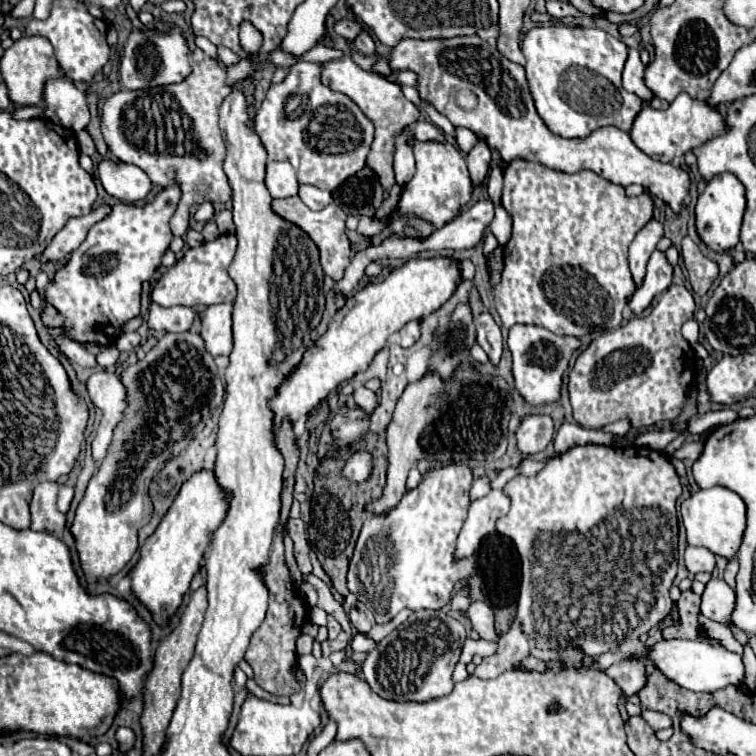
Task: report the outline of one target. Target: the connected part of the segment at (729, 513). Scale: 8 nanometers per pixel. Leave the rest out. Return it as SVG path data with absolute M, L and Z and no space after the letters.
M724 486L698 490L688 500L682 502L680 512L690 546L704 546L716 556L724 556L726 560L736 556L746 530L746 504L736 492Z

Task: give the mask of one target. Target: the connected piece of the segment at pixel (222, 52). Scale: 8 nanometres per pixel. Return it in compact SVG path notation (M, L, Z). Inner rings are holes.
M218 46L218 60L220 60L224 66L234 66L234 64L240 62L240 58L238 58L232 50L228 50L228 48L224 48L224 46Z

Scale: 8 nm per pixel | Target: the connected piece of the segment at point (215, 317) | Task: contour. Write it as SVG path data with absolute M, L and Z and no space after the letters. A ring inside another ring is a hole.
M232 304L208 306L202 314L200 336L212 356L228 356L232 350Z

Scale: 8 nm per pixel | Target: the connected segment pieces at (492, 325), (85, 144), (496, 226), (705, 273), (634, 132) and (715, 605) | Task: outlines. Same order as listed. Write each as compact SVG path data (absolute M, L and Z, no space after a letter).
M482 312L476 320L476 332L478 332L478 344L484 348L484 352L488 354L488 358L498 364L500 356L502 356L502 332L498 328L498 324L492 320L492 316L488 312Z
M82 130L82 132L78 134L78 148L80 148L80 152L84 152L84 154L94 154L94 142L92 142L92 136L90 136L86 130Z
M502 205L495 208L495 216L489 225L489 229L492 230L492 234L496 236L496 240L498 240L500 246L504 246L510 239L512 219Z
M684 236L682 244L680 244L682 256L684 256L684 264L688 268L688 278L692 284L692 290L698 296L704 296L710 286L714 284L714 280L718 278L718 264L710 258L706 258L700 248L692 242L690 236Z
M682 92L676 96L668 110L656 110L652 106L642 108L634 120L630 136L634 144L650 158L660 162L672 162L674 158L684 156L688 150L694 150L696 146L706 144L708 140L722 136L724 132L728 132L728 124L716 106L708 104L708 100L698 100Z
M712 578L702 594L700 612L710 620L728 626L730 616L734 612L734 602L736 602L734 590L722 578Z

